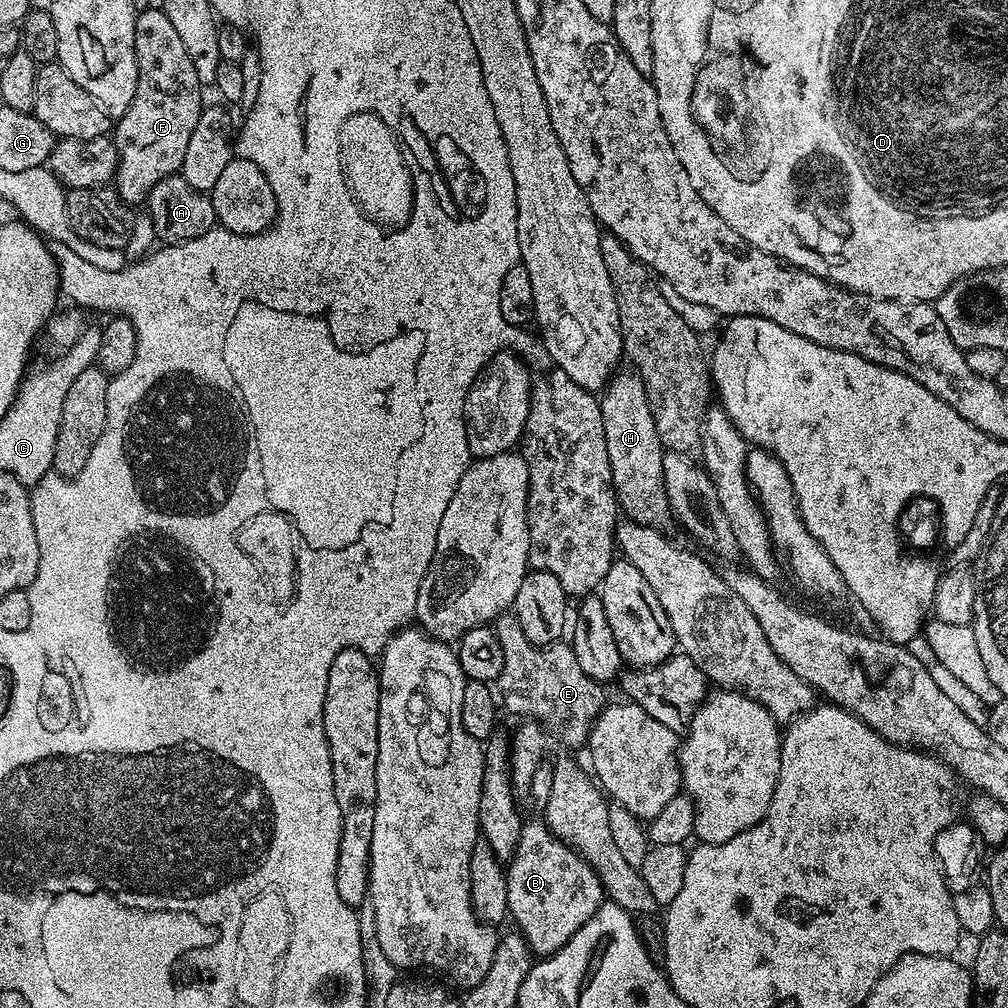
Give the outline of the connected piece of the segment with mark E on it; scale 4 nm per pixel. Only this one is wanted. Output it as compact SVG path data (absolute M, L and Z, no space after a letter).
M512 614L496 617L494 631L504 659L498 681L498 696L503 707L505 704L514 715L531 718L545 729L556 727L557 734L572 748L587 745L588 734L602 711L602 685L590 678L590 674L582 674L582 666L578 666L571 646L564 642L547 646L529 644Z

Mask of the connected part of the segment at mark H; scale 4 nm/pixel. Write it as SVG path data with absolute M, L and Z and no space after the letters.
M617 371L599 397L616 503L627 519L660 530L670 519L667 492L663 484L665 449L660 447L658 430L654 426L654 416L646 398L646 386L642 378L635 371L624 371Z

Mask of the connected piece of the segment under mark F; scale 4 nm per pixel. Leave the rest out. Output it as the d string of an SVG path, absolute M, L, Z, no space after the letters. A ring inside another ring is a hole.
M149 6L137 15L134 26L134 50L138 62L138 90L134 90L134 102L130 102L130 106L114 124L116 192L128 204L136 204L139 200L141 203L147 197L148 191L158 182L162 182L162 178L179 173L182 158L186 158L186 146L194 134L194 126L198 126L198 118L202 111L202 87L198 82L198 75L194 72L194 65L190 62L185 44L174 30L170 18L159 7Z

